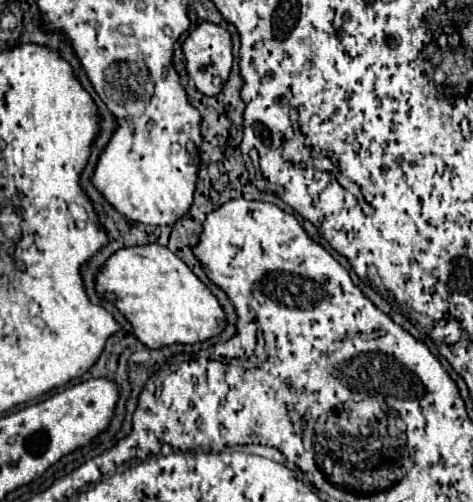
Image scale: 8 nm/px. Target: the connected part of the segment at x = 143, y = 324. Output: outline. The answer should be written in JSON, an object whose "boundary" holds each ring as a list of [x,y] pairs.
{"boundary":[[[149,243],[115,251],[95,275],[97,297],[109,299],[133,325],[135,337],[149,349],[171,343],[197,343],[225,327],[223,307],[199,277],[167,247]]]}

